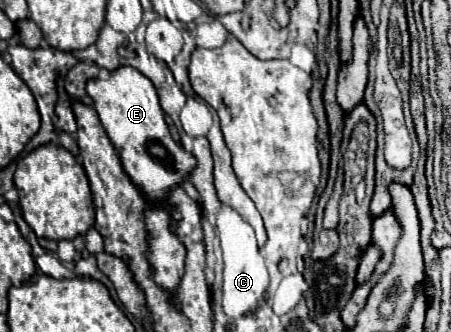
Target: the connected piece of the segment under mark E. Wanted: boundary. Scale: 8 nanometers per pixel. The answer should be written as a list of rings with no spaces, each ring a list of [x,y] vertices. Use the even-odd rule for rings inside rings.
[[[119,66],[107,80],[91,78],[87,82],[87,94],[93,100],[93,108],[97,110],[109,140],[119,150],[125,172],[149,200],[163,200],[163,194],[169,192],[171,186],[181,184],[195,168],[195,158],[187,154],[169,134],[157,88],[137,68]]]

